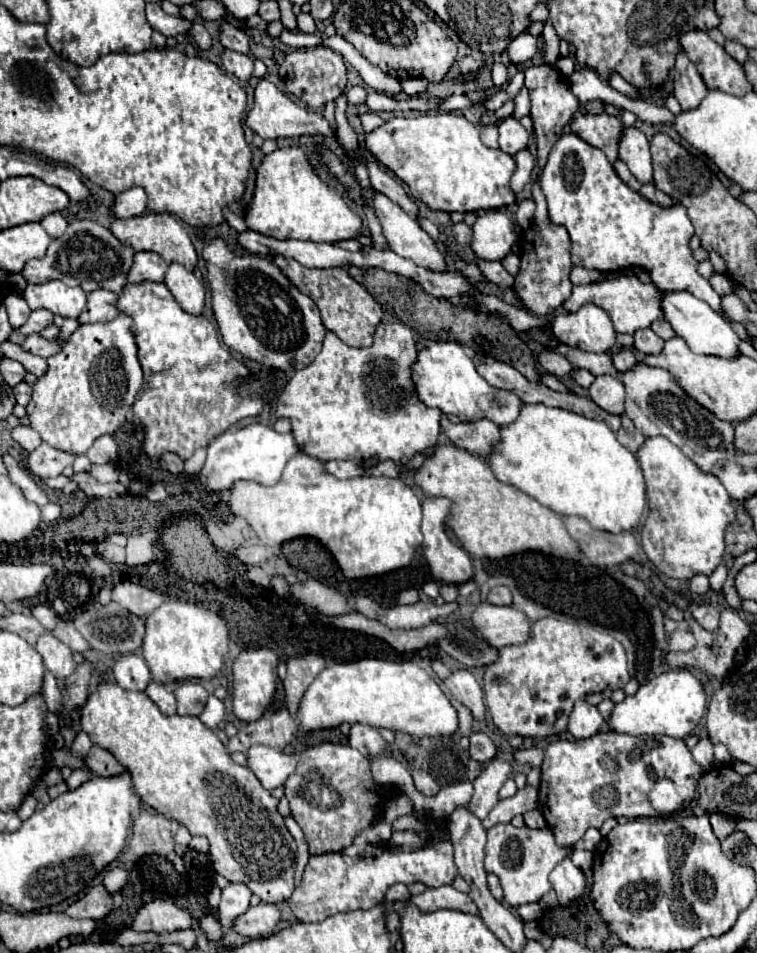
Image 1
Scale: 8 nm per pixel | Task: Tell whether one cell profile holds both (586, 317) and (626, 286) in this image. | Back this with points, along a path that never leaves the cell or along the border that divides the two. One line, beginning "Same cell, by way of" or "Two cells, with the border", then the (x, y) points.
Two cells, with the border (567, 312), (579, 311), (587, 304), (604, 308), (604, 311), (610, 316), (617, 334)

